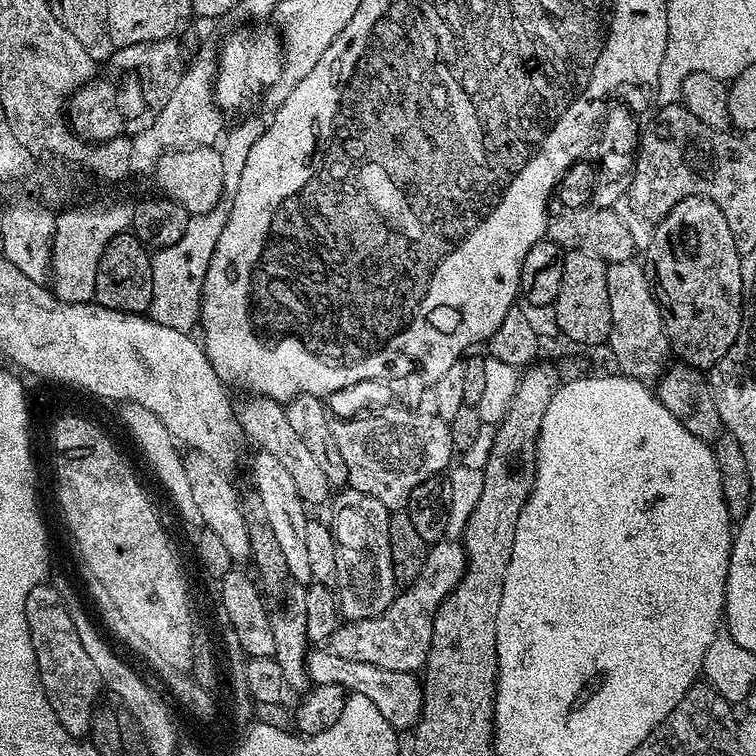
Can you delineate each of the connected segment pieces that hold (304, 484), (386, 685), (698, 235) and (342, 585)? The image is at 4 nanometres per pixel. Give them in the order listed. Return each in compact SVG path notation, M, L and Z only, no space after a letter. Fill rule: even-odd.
M252 394L247 398L249 400L242 401L240 405L237 403L234 408L245 437L251 443L253 440L257 444L255 447L259 451L274 454L274 458L278 458L278 462L282 462L282 467L290 474L290 479L294 482L298 494L304 499L305 505L320 504L324 499L327 501L329 499L328 490L330 490L328 476L323 472L322 466L318 464L317 459L310 454L305 443L296 437L293 432L286 431L285 405L269 399L268 396Z
M314 648L308 652L306 671L309 681L315 685L340 685L345 691L362 694L378 707L378 712L398 732L411 731L419 723L423 713L424 696L423 685L415 673L387 670L368 662L339 658L326 648L324 650Z
M705 196L682 198L682 202L678 202L678 206L674 206L674 210L670 210L670 214L666 214L651 230L647 263L671 353L692 368L703 372L710 370L733 345L741 326L744 309L744 273L740 270L742 255L735 248L734 237L722 210Z
M345 487L331 501L330 539L336 544L335 591L338 593L338 612L345 621L375 620L396 601L398 585L394 578L394 566L390 558L390 509L378 502L375 494L359 488Z

